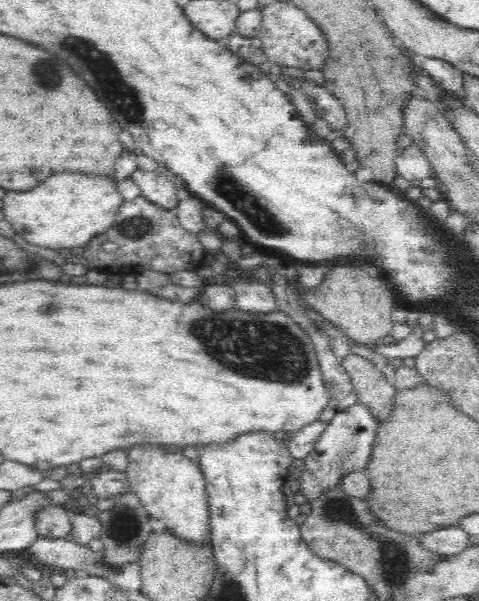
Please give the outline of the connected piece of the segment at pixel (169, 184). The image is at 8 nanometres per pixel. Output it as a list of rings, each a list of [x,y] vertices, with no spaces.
[[[136,169],[131,179],[138,185],[141,196],[162,209],[172,210],[178,205],[174,183],[161,171]]]

